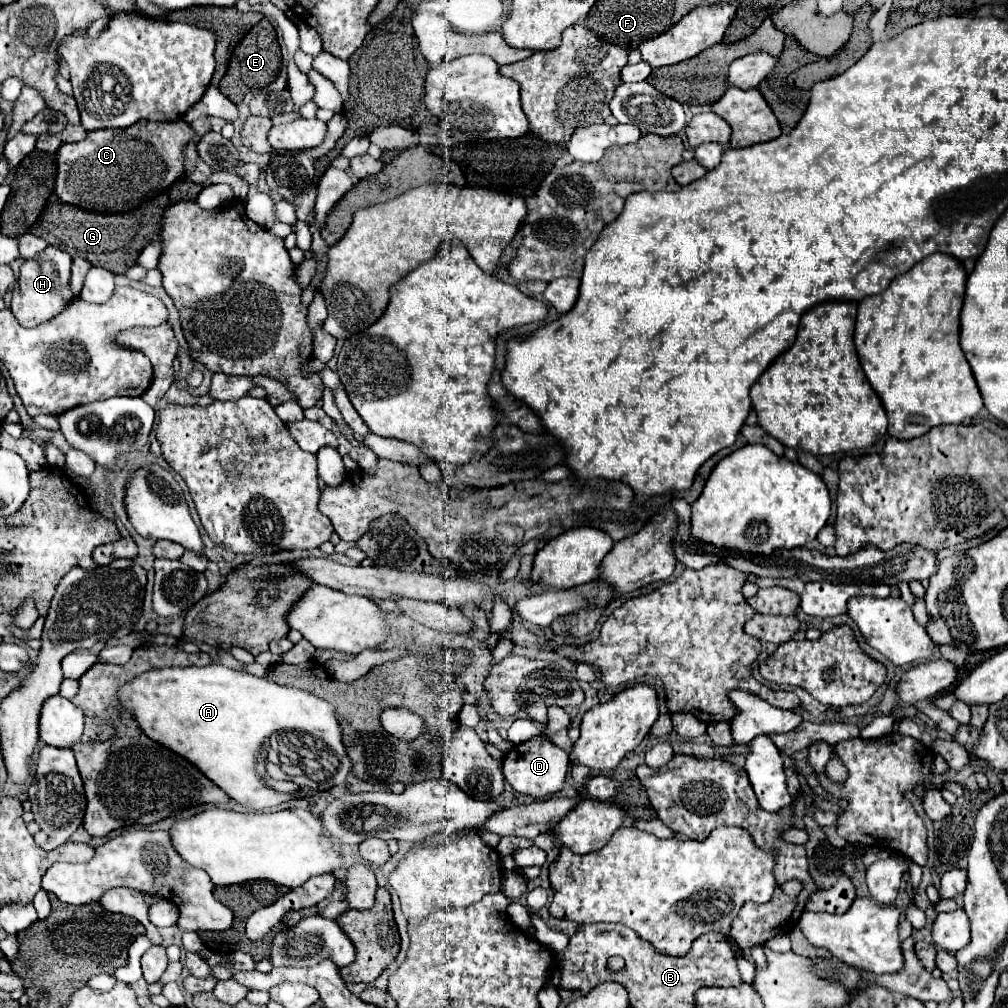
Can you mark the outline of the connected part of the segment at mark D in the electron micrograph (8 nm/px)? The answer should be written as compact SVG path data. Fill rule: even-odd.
M535 735L529 741L515 745L503 757L505 781L509 781L517 793L533 799L547 799L551 793L561 791L567 769L569 769L569 755L561 747L557 747L553 741L549 741L545 735Z

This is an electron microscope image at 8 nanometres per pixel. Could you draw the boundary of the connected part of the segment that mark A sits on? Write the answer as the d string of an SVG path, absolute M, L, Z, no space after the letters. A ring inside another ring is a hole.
M211 663L205 667L149 669L125 683L123 689L117 689L117 699L121 709L131 713L151 741L185 757L231 799L253 811L269 811L283 801L327 791L343 783L351 773L351 761L341 741L335 709L327 701L297 687L283 687L269 679Z

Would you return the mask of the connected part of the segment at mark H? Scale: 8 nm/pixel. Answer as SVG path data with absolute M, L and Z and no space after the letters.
M53 245L37 253L33 259L27 259L21 265L11 301L11 311L17 317L17 321L23 327L35 327L55 317L59 311L63 311L65 305L75 299L75 295L69 289L69 275L71 275L71 255Z

